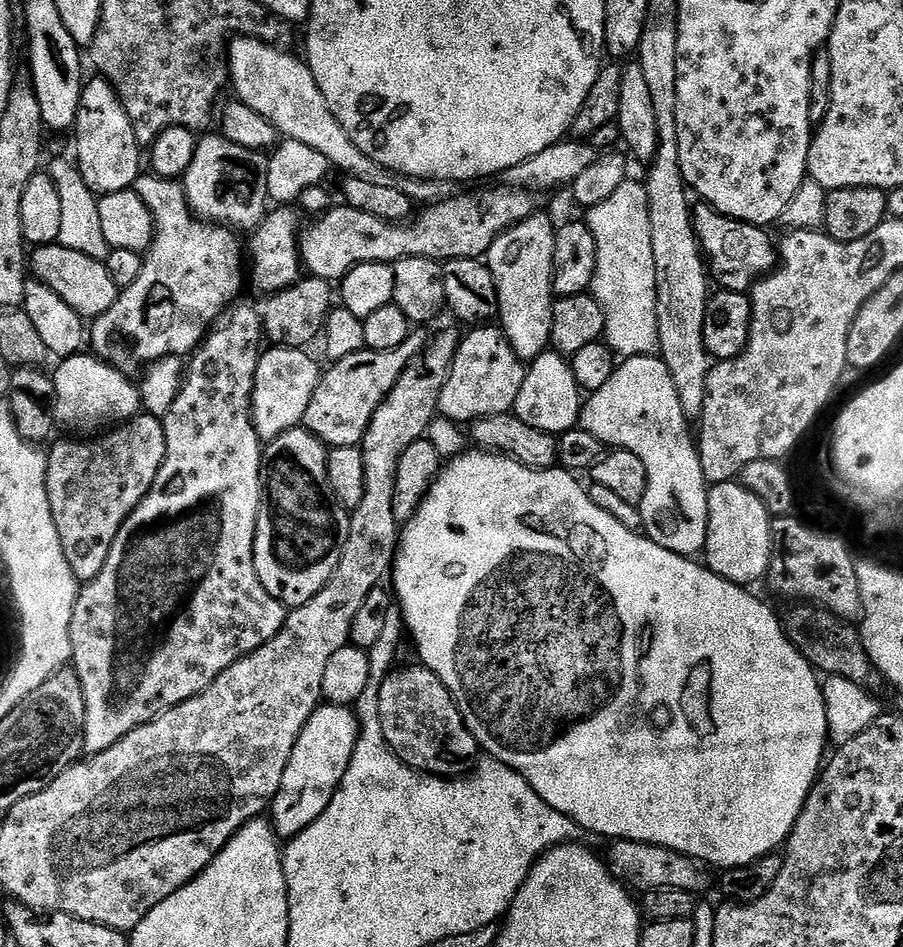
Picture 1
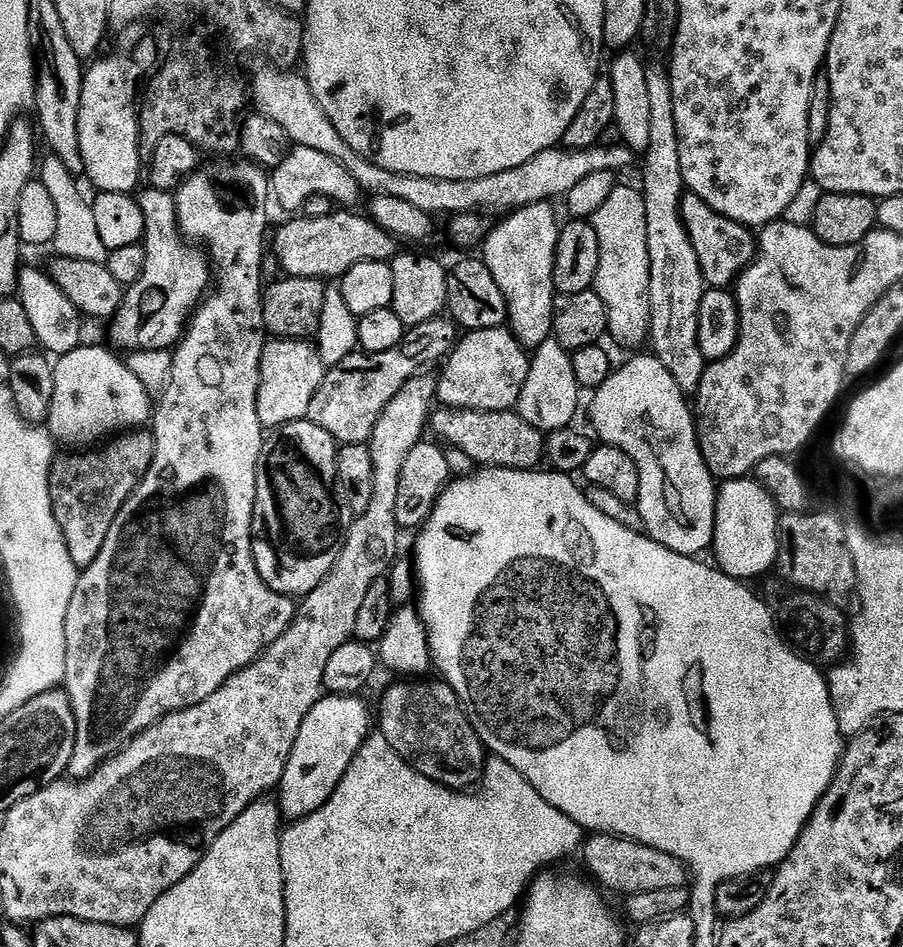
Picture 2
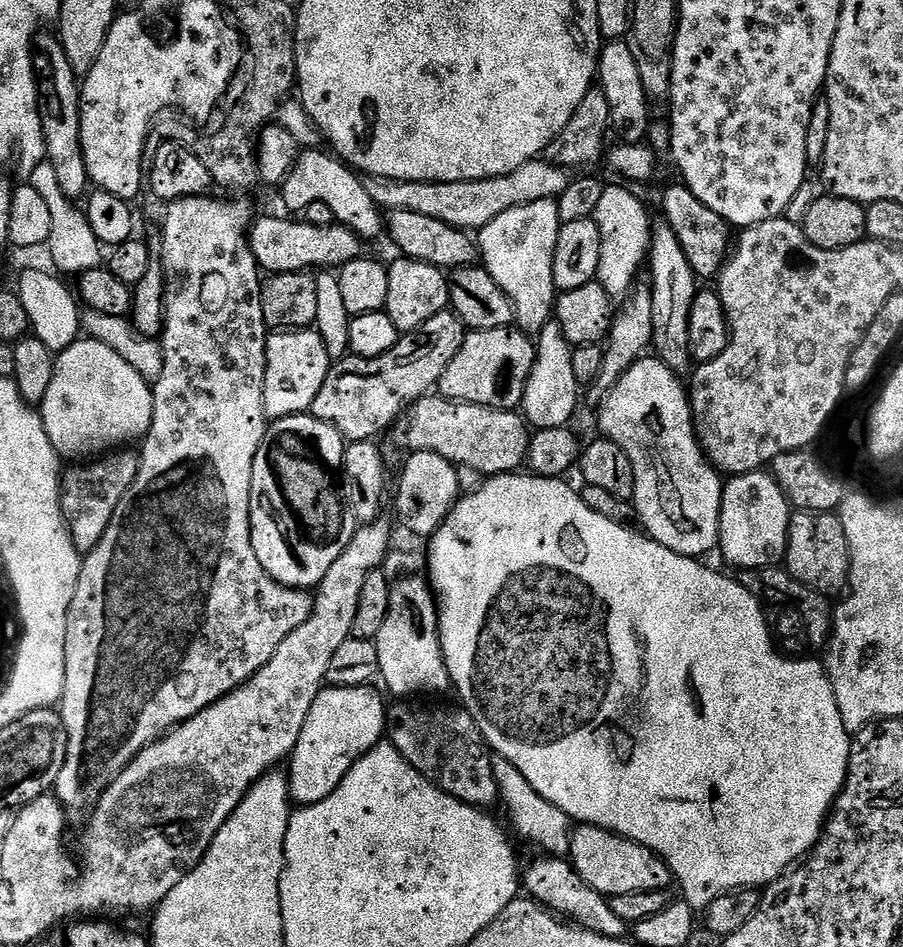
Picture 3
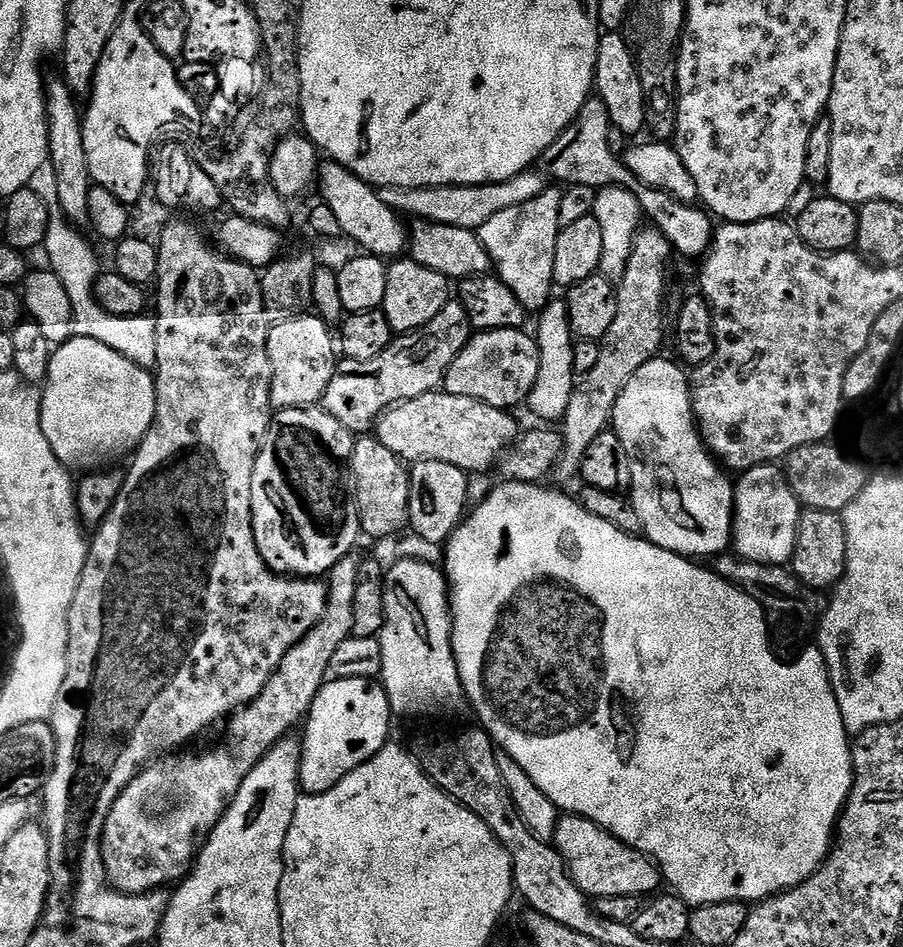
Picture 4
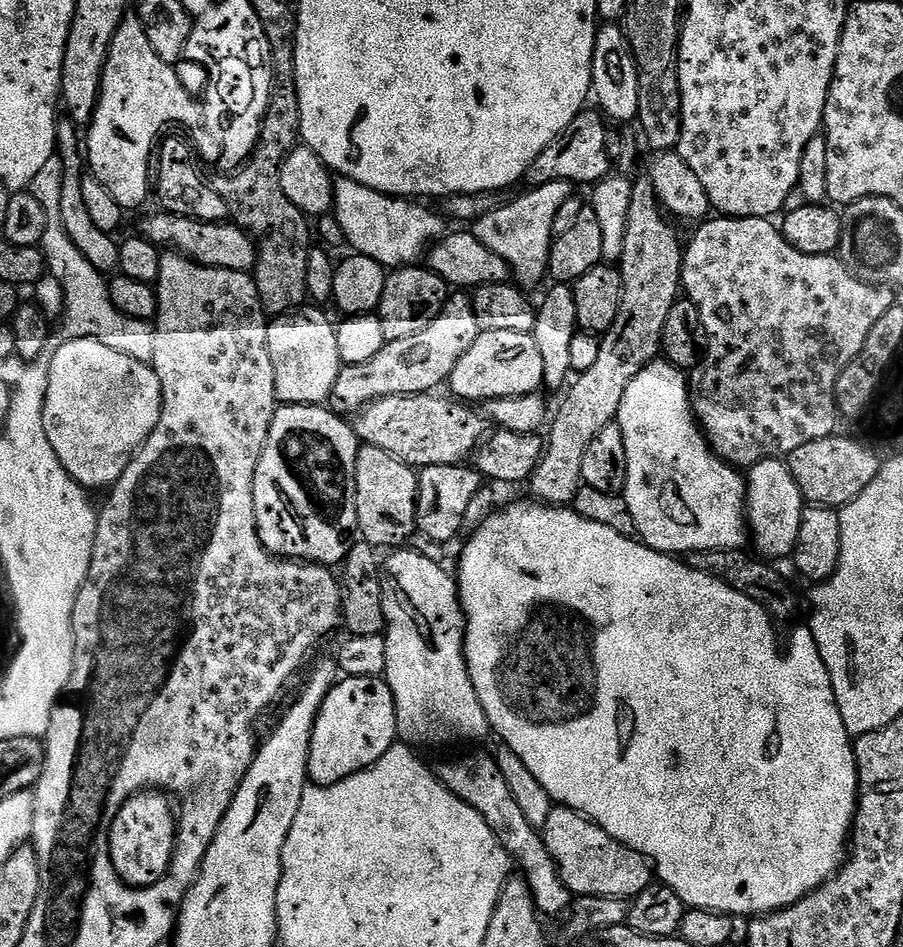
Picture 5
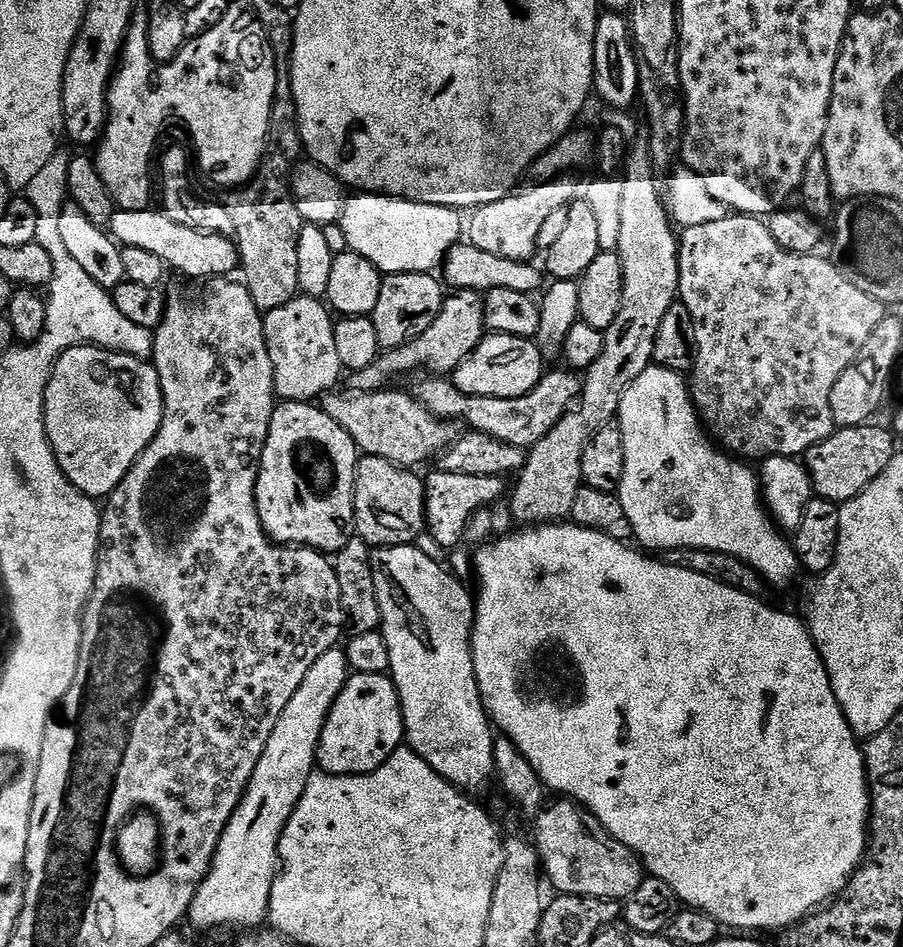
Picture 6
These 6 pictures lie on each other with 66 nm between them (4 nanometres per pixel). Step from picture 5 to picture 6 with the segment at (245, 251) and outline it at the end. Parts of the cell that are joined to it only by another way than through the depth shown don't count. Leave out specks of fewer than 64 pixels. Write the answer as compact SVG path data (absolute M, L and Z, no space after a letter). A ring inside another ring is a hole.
M151 207L116 211L110 225L112 239L125 248L135 246L137 250L146 250L149 254L162 258L162 262L173 273L181 272L192 280L208 282L213 278L228 278L233 275L232 271L240 268L240 252L236 249L235 239L190 230L190 226L174 222L174 218L170 218L162 210L152 211Z

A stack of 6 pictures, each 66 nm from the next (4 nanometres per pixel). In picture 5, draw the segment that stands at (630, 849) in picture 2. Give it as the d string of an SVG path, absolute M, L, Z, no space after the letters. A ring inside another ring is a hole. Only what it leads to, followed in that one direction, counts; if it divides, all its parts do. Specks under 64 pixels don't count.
M556 806L553 809L553 812L549 811L542 821L542 835L546 842L546 850L550 850L550 858L554 858L558 866L562 882L566 882L566 886L573 894L609 896L619 900L628 900L642 894L642 890L646 890L654 883L654 868L645 856L630 850L630 846L610 838L610 834L606 834L602 826L598 826L594 820L588 819L581 812L563 806Z

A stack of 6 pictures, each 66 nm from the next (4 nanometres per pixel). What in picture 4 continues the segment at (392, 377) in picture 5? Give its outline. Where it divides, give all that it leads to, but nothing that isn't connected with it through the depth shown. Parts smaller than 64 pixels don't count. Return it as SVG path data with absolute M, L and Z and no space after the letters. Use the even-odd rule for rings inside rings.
M450 302L434 322L426 322L426 326L417 332L397 335L378 358L366 362L341 359L336 365L334 378L330 378L330 386L326 386L322 407L353 434L371 433L387 408L393 408L403 400L418 398L418 394L437 391L443 385L444 375L450 370L454 358L458 358L473 335L474 329L466 310L459 302Z

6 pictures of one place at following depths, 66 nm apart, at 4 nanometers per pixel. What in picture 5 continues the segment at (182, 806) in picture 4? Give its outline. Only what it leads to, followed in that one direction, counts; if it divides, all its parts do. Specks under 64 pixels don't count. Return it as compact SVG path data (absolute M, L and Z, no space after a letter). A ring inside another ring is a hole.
M145 790L132 796L118 810L110 830L110 858L114 862L114 870L133 888L145 888L158 882L166 873L172 861L176 845L177 813L170 805L169 797L156 790Z

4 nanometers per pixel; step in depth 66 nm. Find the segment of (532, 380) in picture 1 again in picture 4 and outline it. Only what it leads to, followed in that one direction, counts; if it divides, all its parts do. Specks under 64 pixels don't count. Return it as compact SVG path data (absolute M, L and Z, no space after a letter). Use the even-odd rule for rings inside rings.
M556 298L544 307L539 313L540 325L534 331L534 339L540 348L540 365L538 378L534 382L532 392L528 395L527 407L532 407L532 412L540 422L560 422L566 414L566 406L570 406L570 394L576 388L578 374L574 370L574 350L577 341L572 334L568 306L563 299Z

